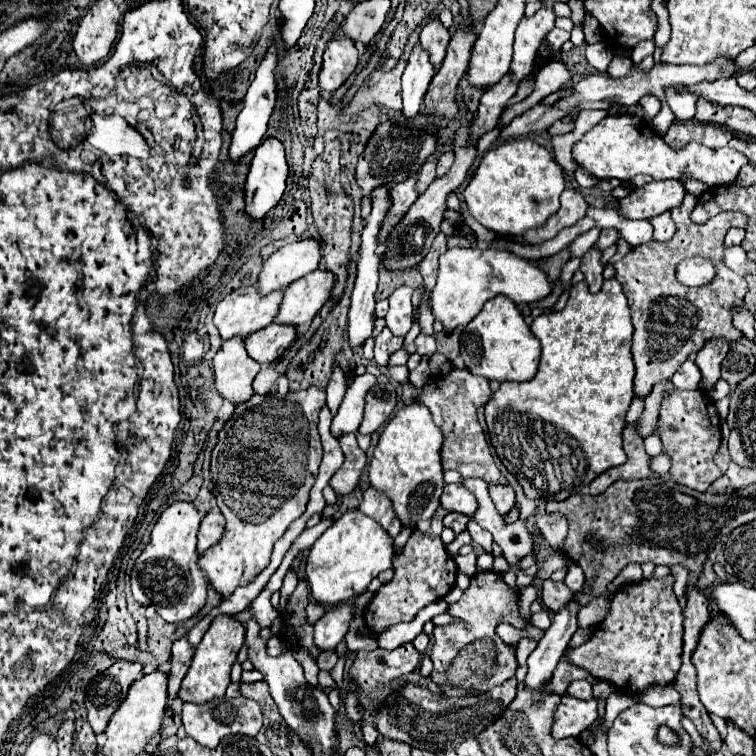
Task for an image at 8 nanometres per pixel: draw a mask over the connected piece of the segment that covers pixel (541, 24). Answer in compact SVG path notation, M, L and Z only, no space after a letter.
M540 8L532 18L524 18L516 28L514 40L514 58L510 62L510 80L520 82L534 72L536 52L546 34L554 28L554 10Z

